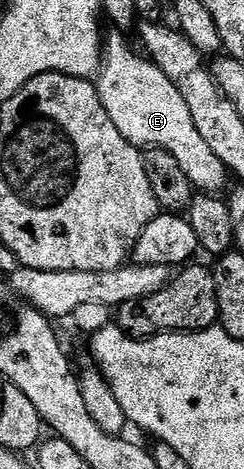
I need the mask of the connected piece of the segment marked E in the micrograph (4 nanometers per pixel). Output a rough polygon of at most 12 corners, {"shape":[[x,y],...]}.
{"shape":[[125,34],[105,36],[98,96],[139,149],[162,147],[199,192],[226,166],[180,89]]}

